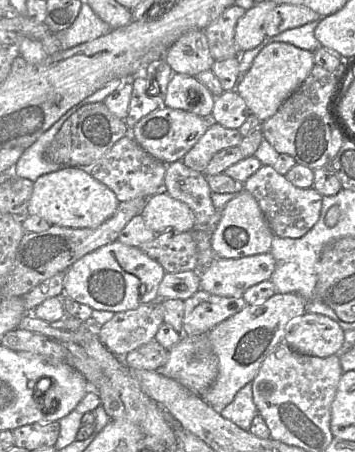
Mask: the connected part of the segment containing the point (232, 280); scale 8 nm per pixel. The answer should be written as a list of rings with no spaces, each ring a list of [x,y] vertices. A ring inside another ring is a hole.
[[[270,252],[238,259],[215,258],[212,264],[200,272],[200,289],[223,297],[241,297],[250,287],[270,280],[275,270],[275,259]]]

